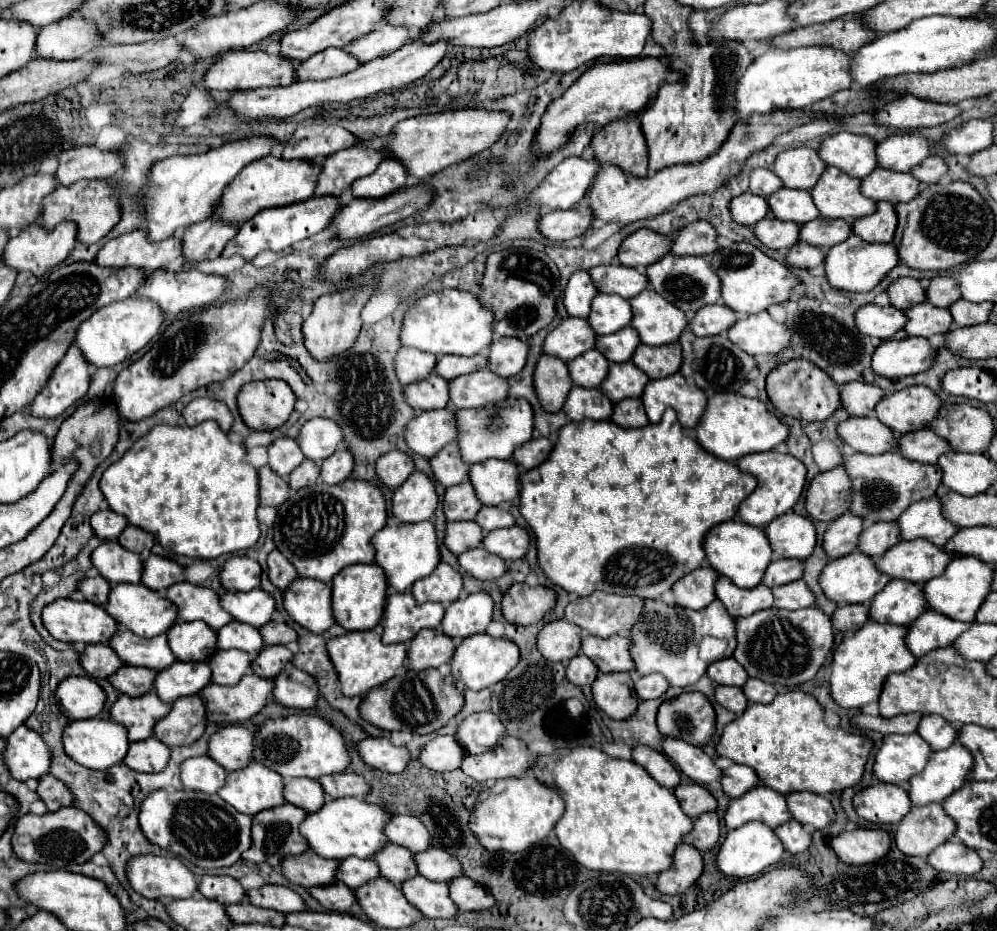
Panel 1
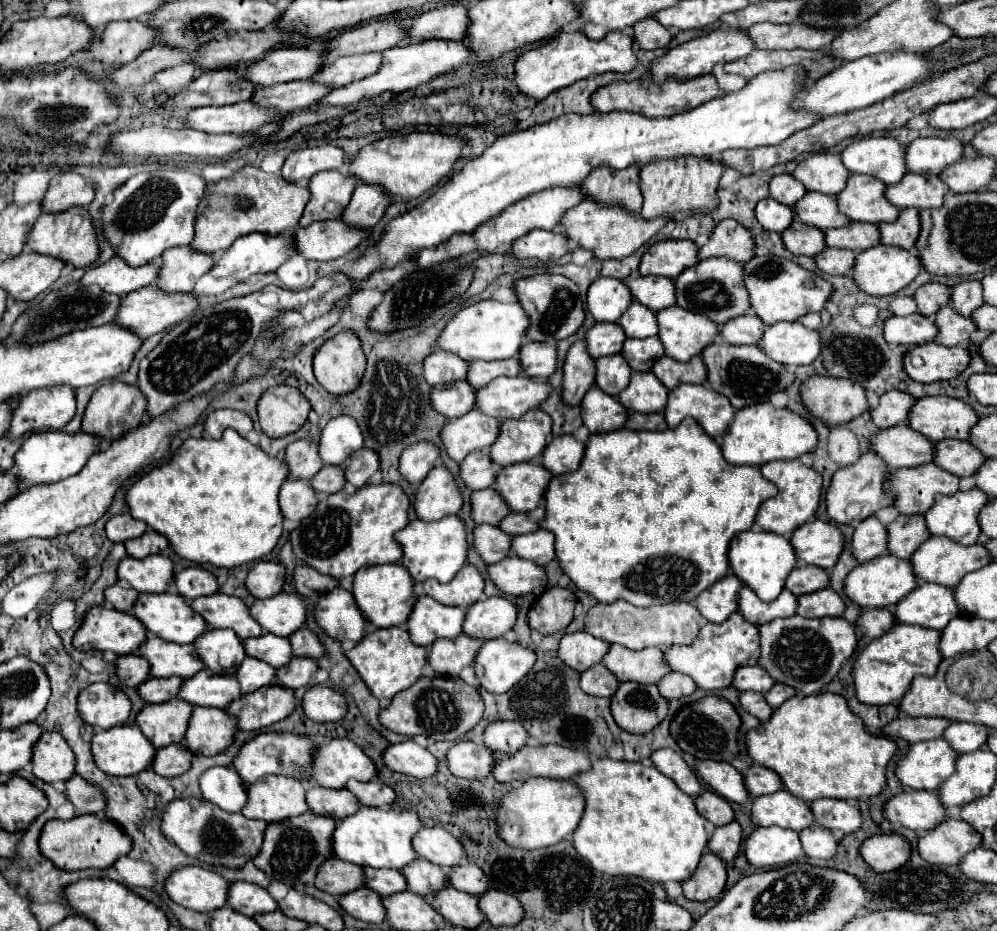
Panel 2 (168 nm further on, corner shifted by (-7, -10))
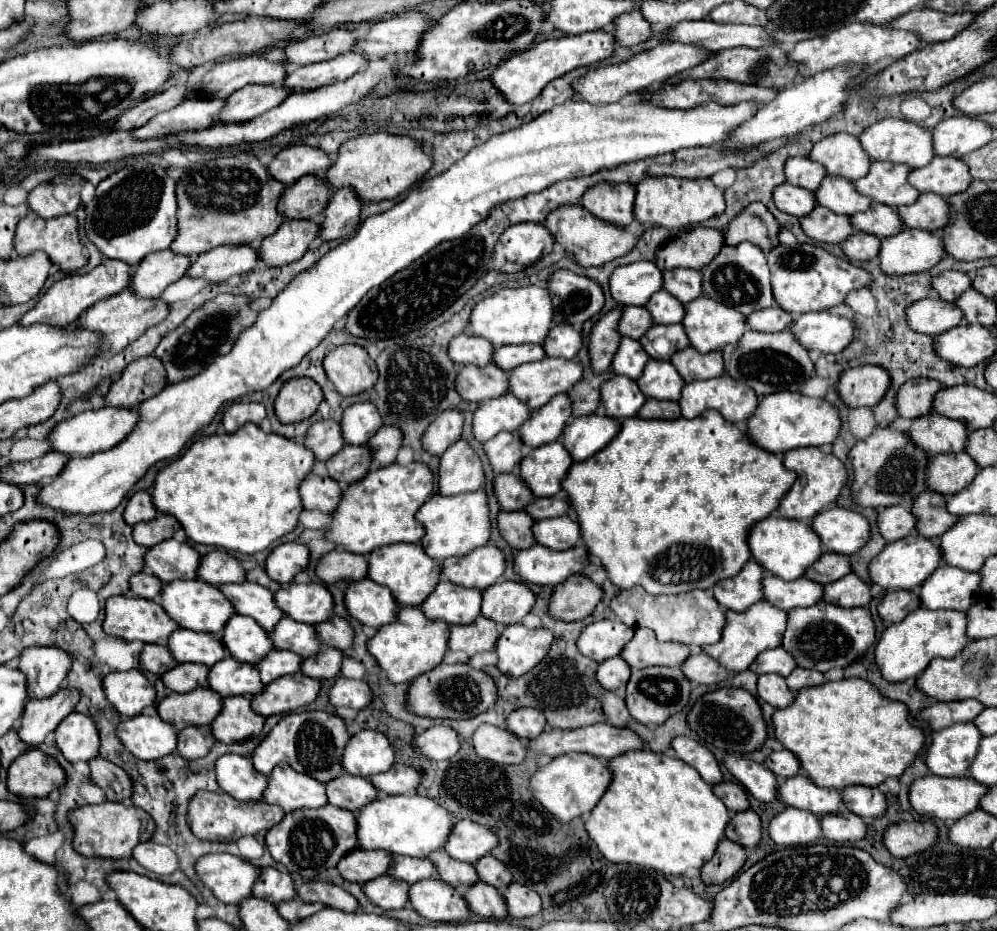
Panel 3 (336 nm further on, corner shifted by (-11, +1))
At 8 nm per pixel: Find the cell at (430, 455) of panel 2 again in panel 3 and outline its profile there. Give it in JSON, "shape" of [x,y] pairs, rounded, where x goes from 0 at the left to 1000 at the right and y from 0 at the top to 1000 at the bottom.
{"shape":[[[445,440],[433,458],[425,464],[423,477],[431,488],[445,488],[451,477],[455,477],[463,468],[463,458],[465,458],[465,447],[461,440]]]}

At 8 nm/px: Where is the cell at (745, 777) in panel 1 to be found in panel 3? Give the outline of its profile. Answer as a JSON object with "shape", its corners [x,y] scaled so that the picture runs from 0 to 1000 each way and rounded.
{"shape":[[[782,806],[782,808],[774,808],[768,818],[766,818],[770,825],[774,825],[774,829],[780,834],[780,836],[792,836],[792,834],[798,834],[804,825],[802,825],[802,818],[800,818],[800,812],[792,806]]]}

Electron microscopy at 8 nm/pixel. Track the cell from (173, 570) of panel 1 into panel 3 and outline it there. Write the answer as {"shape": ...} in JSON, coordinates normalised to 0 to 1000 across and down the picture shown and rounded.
{"shape":[[[215,591],[203,599],[203,606],[199,610],[199,621],[213,629],[221,629],[229,625],[245,625],[247,612],[243,610],[243,604],[233,595]]]}

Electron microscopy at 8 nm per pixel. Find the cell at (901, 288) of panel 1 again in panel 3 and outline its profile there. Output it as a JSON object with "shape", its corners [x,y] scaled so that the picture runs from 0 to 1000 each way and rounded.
{"shape":[[[951,290],[951,292],[945,292],[943,296],[939,296],[935,305],[945,322],[959,324],[965,318],[965,314],[975,309],[975,299],[969,292]]]}

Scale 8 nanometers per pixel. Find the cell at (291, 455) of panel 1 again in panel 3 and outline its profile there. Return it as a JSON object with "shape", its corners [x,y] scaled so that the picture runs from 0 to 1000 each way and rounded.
{"shape":[[[335,451],[317,453],[307,466],[307,477],[317,488],[317,494],[329,494],[345,479],[341,455]]]}

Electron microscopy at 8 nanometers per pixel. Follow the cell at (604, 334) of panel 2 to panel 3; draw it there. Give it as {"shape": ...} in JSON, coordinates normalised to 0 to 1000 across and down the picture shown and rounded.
{"shape":[[[626,329],[626,337],[624,337],[624,344],[622,344],[622,359],[624,361],[630,361],[630,363],[644,363],[648,359],[648,354],[656,350],[654,346],[654,339],[648,331],[644,329]]]}

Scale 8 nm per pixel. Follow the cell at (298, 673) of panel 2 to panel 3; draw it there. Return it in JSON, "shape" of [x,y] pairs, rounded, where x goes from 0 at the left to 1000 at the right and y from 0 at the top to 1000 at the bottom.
{"shape":[[[327,696],[323,698],[321,702],[317,702],[317,707],[309,707],[305,709],[305,715],[303,715],[303,722],[311,728],[319,728],[319,730],[325,730],[325,728],[337,728],[341,724],[341,715],[343,715],[343,709],[347,707],[347,702],[343,698],[337,698],[337,696]]]}

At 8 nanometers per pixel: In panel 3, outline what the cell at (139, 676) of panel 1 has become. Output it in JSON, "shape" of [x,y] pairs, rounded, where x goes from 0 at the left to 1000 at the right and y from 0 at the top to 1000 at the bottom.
{"shape":[[[179,713],[175,720],[162,726],[164,735],[173,743],[193,743],[197,739],[207,739],[209,737],[209,715],[201,713]]]}

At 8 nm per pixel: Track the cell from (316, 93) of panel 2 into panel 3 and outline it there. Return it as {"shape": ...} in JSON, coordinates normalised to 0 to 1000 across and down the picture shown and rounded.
{"shape":[[[245,92],[245,97],[239,97],[237,101],[227,105],[225,116],[221,118],[217,133],[241,133],[249,131],[273,116],[277,116],[285,105],[291,101],[291,97],[275,95],[275,92]]]}

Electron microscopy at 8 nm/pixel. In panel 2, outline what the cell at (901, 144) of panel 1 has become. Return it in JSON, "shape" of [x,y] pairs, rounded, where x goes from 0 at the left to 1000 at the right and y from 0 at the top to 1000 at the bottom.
{"shape":[[[929,147],[919,149],[909,158],[907,175],[913,186],[941,188],[951,177],[959,175],[963,169],[965,169],[965,154],[961,149]]]}

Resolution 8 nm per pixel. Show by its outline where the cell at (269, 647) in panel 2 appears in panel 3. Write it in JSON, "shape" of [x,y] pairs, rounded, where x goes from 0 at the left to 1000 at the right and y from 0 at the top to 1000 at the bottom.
{"shape":[[[283,664],[273,677],[273,690],[281,698],[293,698],[305,702],[305,707],[317,705],[323,696],[317,675],[313,670],[303,670],[293,664]]]}

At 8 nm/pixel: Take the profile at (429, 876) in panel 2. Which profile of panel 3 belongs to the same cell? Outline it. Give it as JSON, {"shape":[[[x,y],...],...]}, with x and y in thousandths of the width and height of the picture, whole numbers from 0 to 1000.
{"shape":[[[439,913],[437,917],[431,917],[431,924],[435,926],[435,930],[441,939],[441,945],[449,947],[451,952],[455,952],[461,958],[467,958],[473,950],[477,950],[481,945],[481,941],[473,928],[455,924],[447,913]]]}

